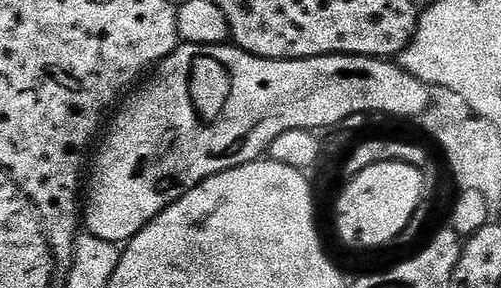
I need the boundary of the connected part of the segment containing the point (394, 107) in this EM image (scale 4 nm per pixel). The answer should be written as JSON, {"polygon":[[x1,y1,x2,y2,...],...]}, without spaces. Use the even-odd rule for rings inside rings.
{"polygon":[[231,43,177,44,174,52,151,70,147,80,135,91,129,92,123,104,115,110,116,118,108,134,107,129,103,134,104,142,95,146,96,158,90,161,92,174,86,177,82,225,86,232,103,241,131,241,138,231,142,231,142,227,149,225,167,205,174,204,188,189,222,171,261,160,274,138,286,131,316,131,312,129,328,129,331,125,339,127,344,119,355,113,420,117,428,105,430,94,429,86,379,57,331,53,325,57,275,61,250,55]]}

